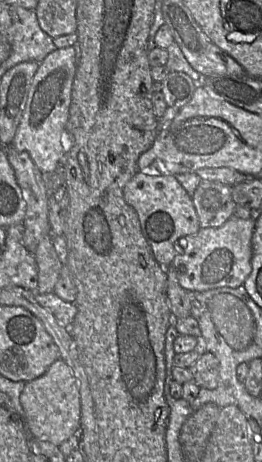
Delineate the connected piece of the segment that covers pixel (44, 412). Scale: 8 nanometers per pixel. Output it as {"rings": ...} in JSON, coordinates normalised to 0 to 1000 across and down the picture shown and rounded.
{"rings":[[[225,775],[153,816],[103,827],[76,855],[95,913],[126,944],[214,965],[275,942],[298,942],[309,911],[302,829],[275,799]]]}

